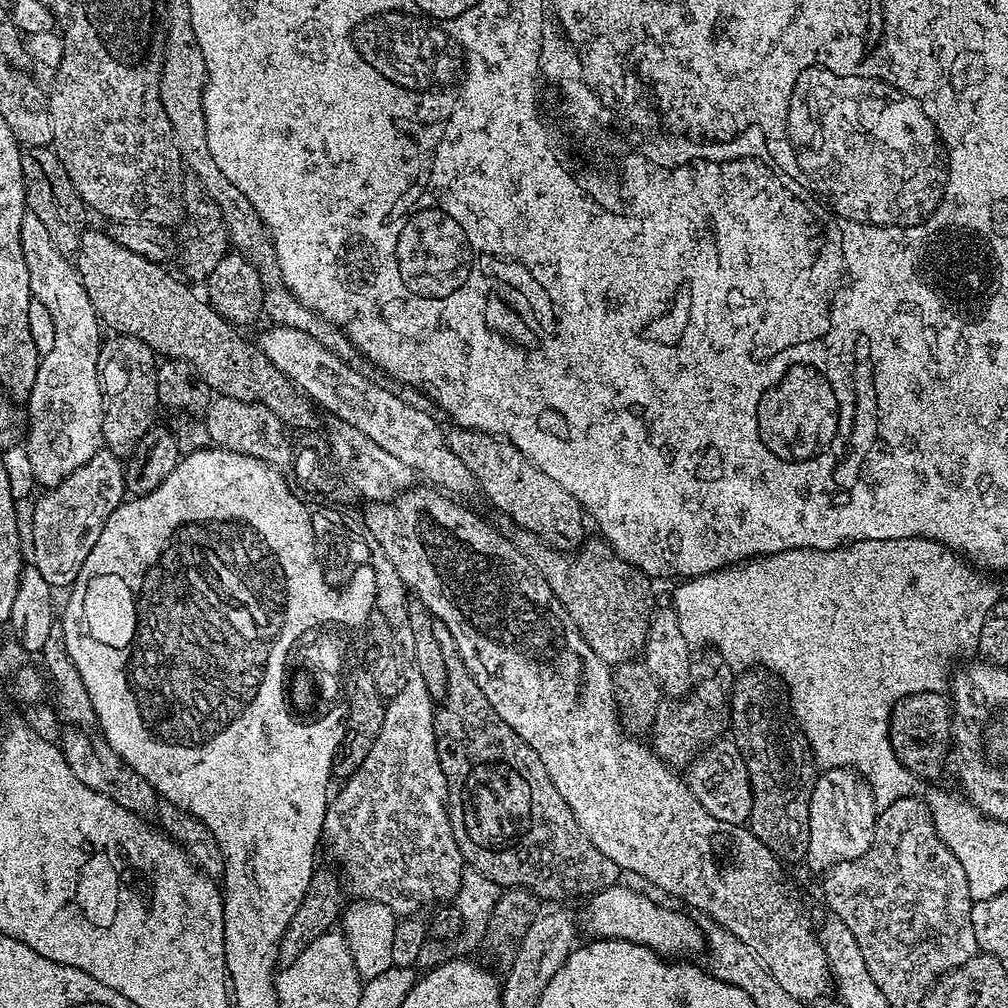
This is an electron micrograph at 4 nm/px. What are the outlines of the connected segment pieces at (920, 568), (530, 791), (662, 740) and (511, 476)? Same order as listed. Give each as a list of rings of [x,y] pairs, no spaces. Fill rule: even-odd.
[[[894,538],[893,540],[856,540],[852,544],[846,544],[842,548],[835,548],[834,550],[814,550],[813,548],[795,548],[794,550],[786,550],[779,552],[773,556],[762,556],[754,560],[747,561],[743,564],[733,564],[730,568],[722,568],[718,572],[711,572],[705,576],[693,576],[685,579],[676,588],[676,593],[672,596],[670,607],[674,615],[678,618],[678,630],[682,630],[682,638],[686,638],[686,642],[690,646],[695,646],[697,649],[712,649],[718,654],[722,654],[722,658],[726,658],[726,662],[734,670],[755,669],[759,666],[761,669],[767,669],[786,689],[787,703],[790,705],[791,718],[796,727],[808,739],[808,744],[812,751],[812,757],[815,763],[821,769],[826,768],[852,768],[859,776],[863,776],[864,780],[872,787],[872,794],[876,799],[877,805],[880,808],[890,806],[894,802],[901,800],[903,796],[911,796],[917,791],[916,783],[918,777],[915,772],[911,772],[909,768],[904,765],[903,760],[898,758],[898,754],[894,754],[894,746],[890,746],[890,718],[894,706],[902,698],[906,698],[910,694],[918,694],[919,692],[944,692],[950,684],[950,671],[948,667],[951,666],[952,660],[956,660],[959,656],[964,656],[967,652],[975,653],[980,647],[980,635],[982,634],[982,626],[986,622],[986,614],[990,614],[990,610],[997,602],[1002,599],[1002,592],[995,584],[991,575],[985,574],[979,568],[973,568],[964,557],[959,556],[952,548],[947,548],[944,544],[939,544],[933,540],[926,538]]]
[[[433,619],[432,625],[434,626],[434,639],[442,650],[442,658],[448,660],[449,675],[448,695],[446,697],[448,709],[445,710],[444,716],[437,715],[434,719],[436,749],[442,766],[442,774],[446,774],[450,826],[454,830],[454,838],[458,842],[458,850],[464,855],[465,865],[471,871],[481,872],[486,878],[492,879],[494,883],[500,885],[501,889],[526,888],[534,895],[539,896],[541,901],[544,902],[548,902],[548,900],[576,900],[579,896],[591,898],[597,896],[602,890],[613,888],[622,876],[619,866],[614,862],[610,862],[610,858],[606,858],[606,854],[602,854],[602,850],[598,850],[598,846],[594,846],[594,842],[590,842],[590,838],[584,836],[584,831],[578,826],[570,806],[564,801],[562,794],[558,794],[558,790],[554,790],[554,782],[550,782],[550,774],[546,774],[546,766],[542,766],[542,758],[538,758],[536,751],[525,740],[518,738],[518,734],[514,734],[514,730],[510,730],[510,726],[506,726],[506,722],[502,722],[502,718],[498,718],[498,714],[494,714],[490,702],[486,702],[482,690],[477,686],[476,679],[473,678],[470,670],[462,662],[462,658],[458,654],[458,645],[455,644],[454,637],[450,635],[450,630],[446,630],[443,622],[437,619]]]
[[[664,698],[655,705],[650,729],[650,747],[665,764],[676,770],[687,769],[702,748],[725,735],[729,727],[729,713],[700,700]],[[712,707],[712,708],[711,708]],[[720,711],[720,712],[719,712]]]
[[[452,426],[447,429],[448,445],[454,454],[466,465],[466,468],[474,474],[476,485],[479,491],[488,495],[488,500],[500,512],[505,512],[513,521],[515,527],[524,528],[527,532],[533,532],[536,537],[551,548],[556,548],[559,552],[574,552],[586,539],[584,533],[584,520],[586,524],[586,513],[580,507],[580,503],[563,486],[558,486],[554,478],[542,474],[534,462],[530,462],[510,441],[498,436],[492,436],[489,432],[475,432],[472,428],[462,428]]]

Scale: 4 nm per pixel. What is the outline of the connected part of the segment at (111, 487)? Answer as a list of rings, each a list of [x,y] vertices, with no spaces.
[[[101,450],[86,466],[78,466],[74,474],[35,497],[30,562],[53,590],[71,589],[78,570],[82,570],[82,562],[86,562],[90,550],[94,550],[94,542],[98,542],[98,534],[102,534],[102,526],[106,526],[106,518],[110,518],[125,499],[124,470],[121,457]]]

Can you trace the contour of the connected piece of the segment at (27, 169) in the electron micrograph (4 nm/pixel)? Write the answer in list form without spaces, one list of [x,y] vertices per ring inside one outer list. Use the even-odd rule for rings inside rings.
[[[51,147],[24,148],[22,158],[22,174],[24,175],[24,193],[28,199],[28,211],[33,212],[46,226],[50,234],[50,242],[58,251],[65,254],[75,253],[80,245],[80,236],[86,230],[84,224],[90,217],[89,209],[82,202],[78,190],[74,190],[74,182],[70,182],[68,171],[56,156]]]

